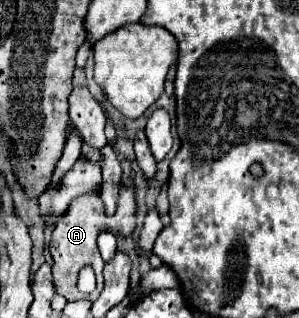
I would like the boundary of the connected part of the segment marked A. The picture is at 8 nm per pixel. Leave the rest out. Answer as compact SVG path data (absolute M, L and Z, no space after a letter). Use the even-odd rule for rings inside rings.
M125 181L121 183L121 191L119 191L119 203L117 203L117 211L115 215L105 215L103 209L103 199L99 193L87 193L81 195L77 199L73 199L71 207L67 209L67 213L63 217L59 217L53 237L49 241L49 253L53 257L53 283L59 295L63 295L67 301L77 301L77 299L91 299L95 301L97 295L103 289L103 259L99 255L97 249L97 235L101 231L109 231L117 237L129 237L135 231L135 219L137 219L137 199L135 199L135 191L133 187L125 185ZM81 267L91 267L95 271L95 279L97 279L97 287L93 293L83 295L77 289L77 275L81 271Z

